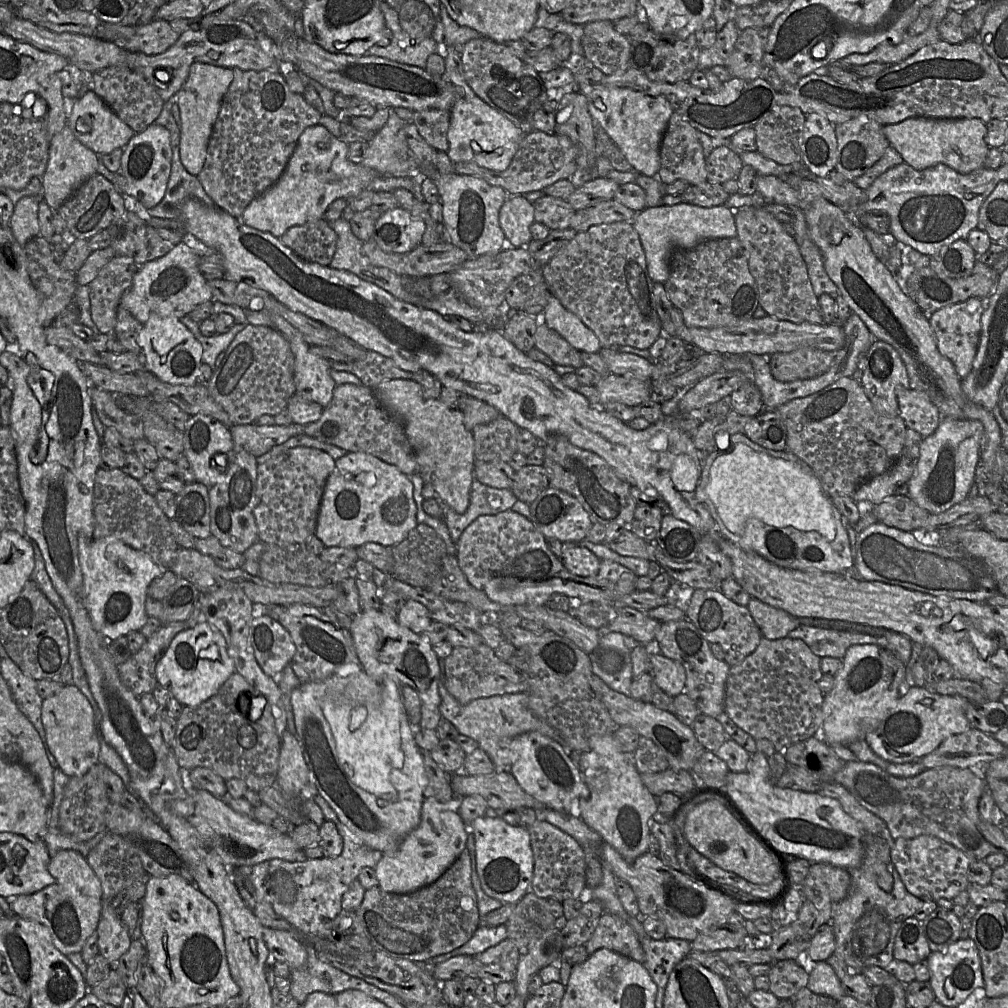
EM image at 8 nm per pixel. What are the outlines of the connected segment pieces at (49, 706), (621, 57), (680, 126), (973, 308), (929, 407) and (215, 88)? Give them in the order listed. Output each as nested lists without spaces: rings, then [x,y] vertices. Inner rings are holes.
[[[67,685],[59,693],[43,699],[41,718],[49,749],[65,775],[81,777],[99,763],[101,746],[95,714],[86,696],[76,686]]]
[[[593,21],[583,26],[582,55],[604,75],[629,68],[630,45],[627,35],[616,31],[611,21]]]
[[[673,112],[660,145],[657,178],[662,184],[685,180],[697,185],[707,181],[706,160],[697,131],[681,114]]]
[[[988,297],[970,298],[964,302],[943,307],[928,317],[939,352],[953,363],[961,379],[972,368],[980,339],[981,316],[987,306]]]
[[[898,387],[896,396],[899,416],[908,428],[917,431],[923,438],[936,431],[942,417],[925,392]]]
[[[195,62],[191,64],[187,80],[176,94],[181,117],[180,159],[192,175],[199,175],[204,166],[209,140],[233,76],[230,68]]]

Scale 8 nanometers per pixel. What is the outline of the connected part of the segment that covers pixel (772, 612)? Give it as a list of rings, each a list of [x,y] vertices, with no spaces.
[[[751,598],[747,607],[763,637],[770,640],[788,637],[790,631],[805,625],[801,617],[795,617],[757,598]]]

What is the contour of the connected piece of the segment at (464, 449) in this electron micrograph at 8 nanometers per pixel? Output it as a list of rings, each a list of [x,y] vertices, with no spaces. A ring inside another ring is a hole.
[[[392,379],[379,383],[373,392],[380,404],[401,422],[418,464],[418,474],[426,484],[430,484],[438,497],[458,514],[467,511],[474,476],[475,456],[472,432],[464,424],[463,412],[451,409],[440,399],[424,396],[422,387],[412,379]]]

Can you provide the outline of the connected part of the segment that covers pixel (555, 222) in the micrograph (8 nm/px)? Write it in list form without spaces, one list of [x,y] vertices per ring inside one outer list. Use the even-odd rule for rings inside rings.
[[[543,196],[533,203],[535,222],[552,230],[569,228],[575,210],[566,201],[552,196]]]

